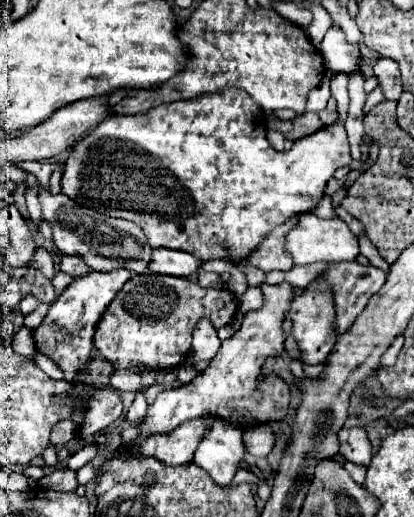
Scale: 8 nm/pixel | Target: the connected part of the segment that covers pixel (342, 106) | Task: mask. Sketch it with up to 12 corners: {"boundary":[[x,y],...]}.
{"boundary":[[337,73],[330,92],[337,101],[336,122],[345,124],[349,95],[348,76]]}

